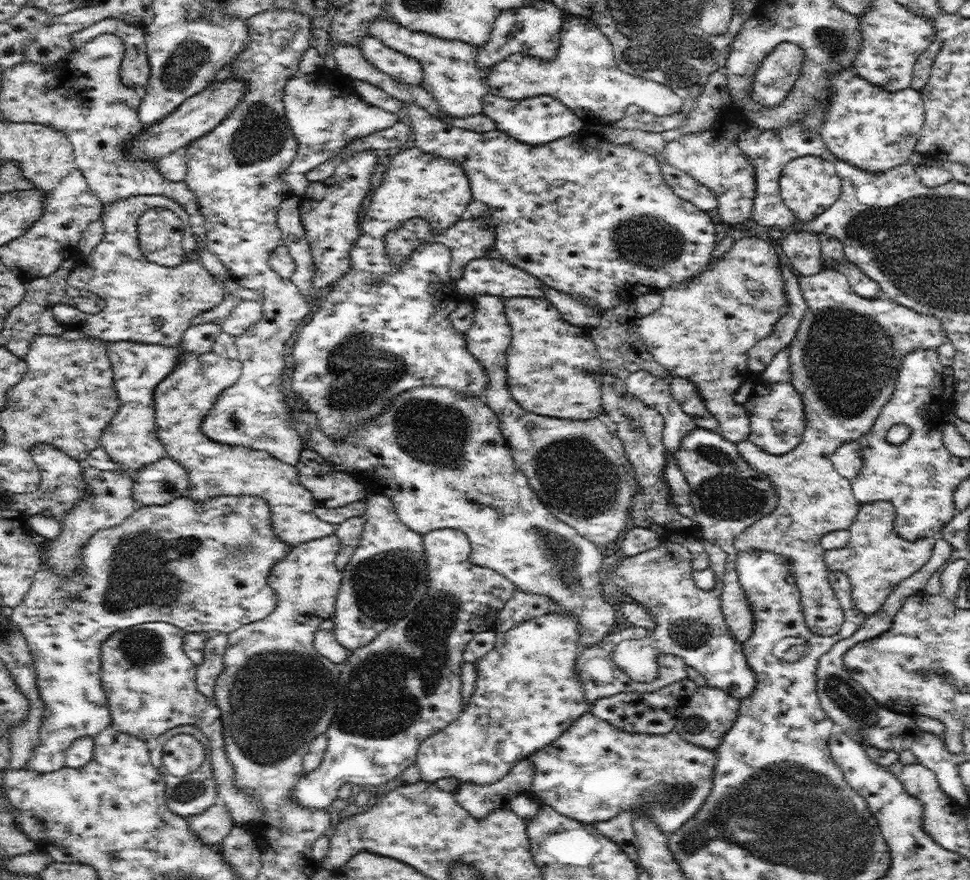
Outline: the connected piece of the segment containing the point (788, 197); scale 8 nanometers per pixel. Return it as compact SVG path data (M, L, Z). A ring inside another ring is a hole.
M815 156L791 160L787 166L783 166L781 172L777 172L777 176L779 176L779 200L793 212L799 224L815 220L821 212L831 208L835 200L841 196L841 178L837 176L835 166Z

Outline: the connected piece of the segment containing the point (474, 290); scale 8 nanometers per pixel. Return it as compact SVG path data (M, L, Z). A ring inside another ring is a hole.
M483 256L479 260L471 260L465 266L463 276L455 282L457 286L457 296L497 296L497 298L519 298L519 296L529 296L529 298L545 298L545 290L547 286L541 284L541 280L537 280L535 276L527 274L525 270L505 262L503 258L489 258Z

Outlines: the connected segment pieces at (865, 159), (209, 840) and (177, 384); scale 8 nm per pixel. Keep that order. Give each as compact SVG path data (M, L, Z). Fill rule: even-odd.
M853 68L835 72L829 78L829 84L829 108L819 134L831 156L873 174L909 164L909 156L915 152L921 126L925 122L919 92L913 88L887 92L877 84L869 84Z
M215 804L207 808L203 814L187 818L187 822L195 836L199 836L199 840L205 844L221 844L235 826L229 810L223 804Z
M205 352L205 354L183 354L183 360L175 366L175 370L163 380L163 384L159 384L159 392L155 392L155 420L159 420L159 440L167 450L167 458L173 458L175 462L179 462L189 476L189 492L187 496L193 500L211 500L215 496L259 496L267 502L269 512L271 512L271 528L275 532L277 538L281 538L285 544L289 544L291 548L321 538L321 536L333 536L337 526L319 520L313 514L313 508L317 506L315 498L311 496L311 492L299 482L297 470L295 466L289 466L281 460L277 460L275 456L267 454L267 452L259 452L259 450L251 450L245 446L227 446L227 444L219 444L211 438L207 438L201 430L203 418L207 416L207 412L213 408L217 396L229 388L231 384L235 384L241 376L241 362L239 360L231 360L231 358L221 358L215 352Z

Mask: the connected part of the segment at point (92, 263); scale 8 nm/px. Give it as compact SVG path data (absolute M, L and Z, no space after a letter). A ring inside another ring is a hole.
M133 196L133 198L127 198L127 200L119 200L115 204L105 204L105 212L103 212L101 220L105 224L105 240L95 248L95 252L91 256L81 258L79 266L69 276L69 282L77 290L85 288L85 290L97 294L99 298L103 298L107 302L107 308L99 314L87 314L87 312L81 312L79 308L75 308L75 306L57 304L53 308L57 320L63 322L67 326L67 330L79 330L79 332L85 332L91 338L107 340L109 344L111 342L121 342L121 340L133 340L133 342L141 342L141 344L179 346L181 336L193 324L193 320L197 316L201 316L203 312L209 312L211 308L215 308L223 300L223 282L215 280L199 264L199 260L195 256L197 242L195 242L195 234L191 230L189 214L185 212L185 208L179 202L175 202L167 196ZM149 208L165 208L165 210L171 210L179 216L179 220L183 224L181 246L187 254L183 264L179 264L179 266L159 266L159 264L147 260L147 256L143 254L143 246L139 246L139 220Z

